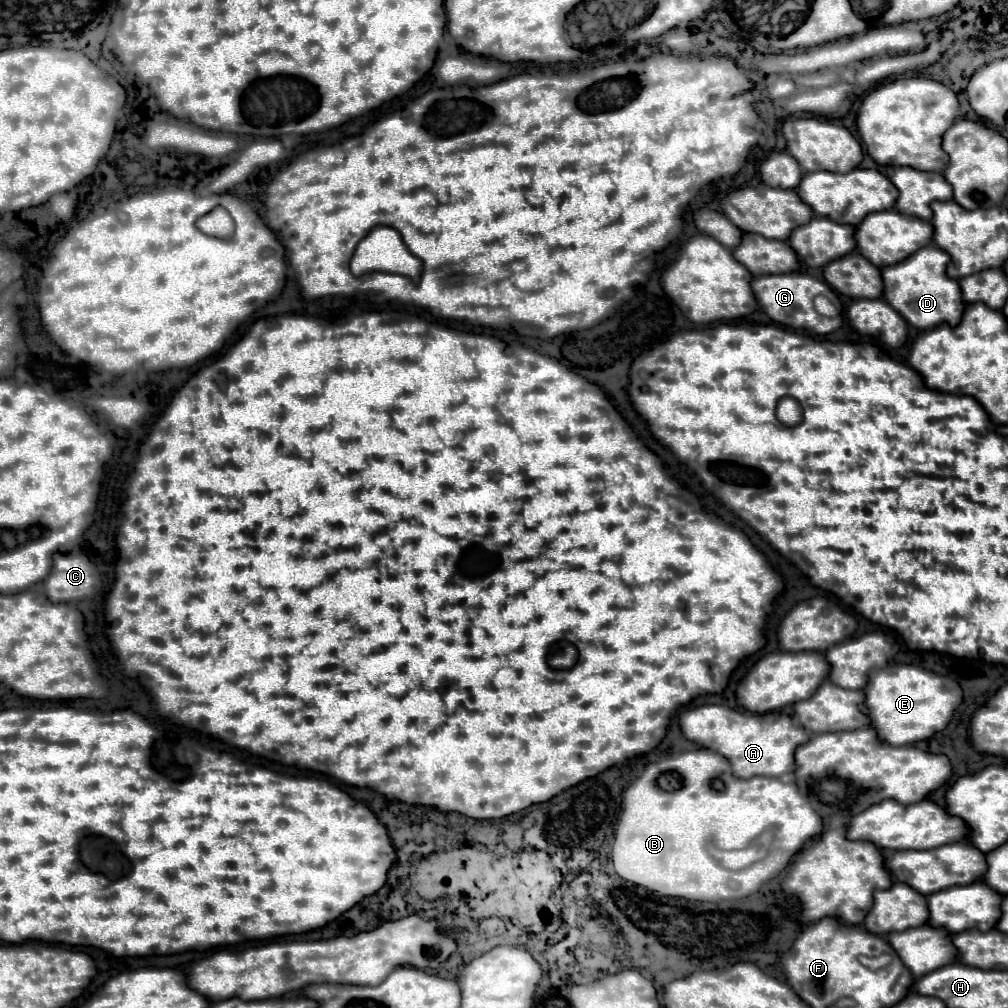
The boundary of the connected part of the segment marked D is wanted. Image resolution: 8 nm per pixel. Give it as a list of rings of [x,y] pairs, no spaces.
[[[928,245],[900,261],[898,265],[890,265],[882,269],[884,279],[884,299],[914,327],[918,329],[934,329],[942,323],[958,325],[964,313],[964,299],[958,279],[946,275],[946,267],[950,263],[948,253],[942,249]]]

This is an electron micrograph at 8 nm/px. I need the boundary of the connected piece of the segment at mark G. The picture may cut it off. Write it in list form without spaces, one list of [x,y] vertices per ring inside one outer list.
[[[786,273],[786,275],[762,275],[762,277],[756,277],[752,281],[752,289],[756,293],[756,299],[760,303],[760,307],[766,311],[766,315],[784,325],[784,327],[790,327],[790,329],[804,329],[804,331],[812,331],[812,333],[818,333],[818,335],[828,335],[832,331],[836,331],[844,319],[842,317],[822,317],[816,313],[814,309],[814,297],[816,295],[826,295],[828,299],[832,299],[832,303],[842,309],[840,305],[840,299],[836,295],[836,291],[826,283],[826,281],[818,281],[816,277],[812,275],[806,275],[806,273]]]

